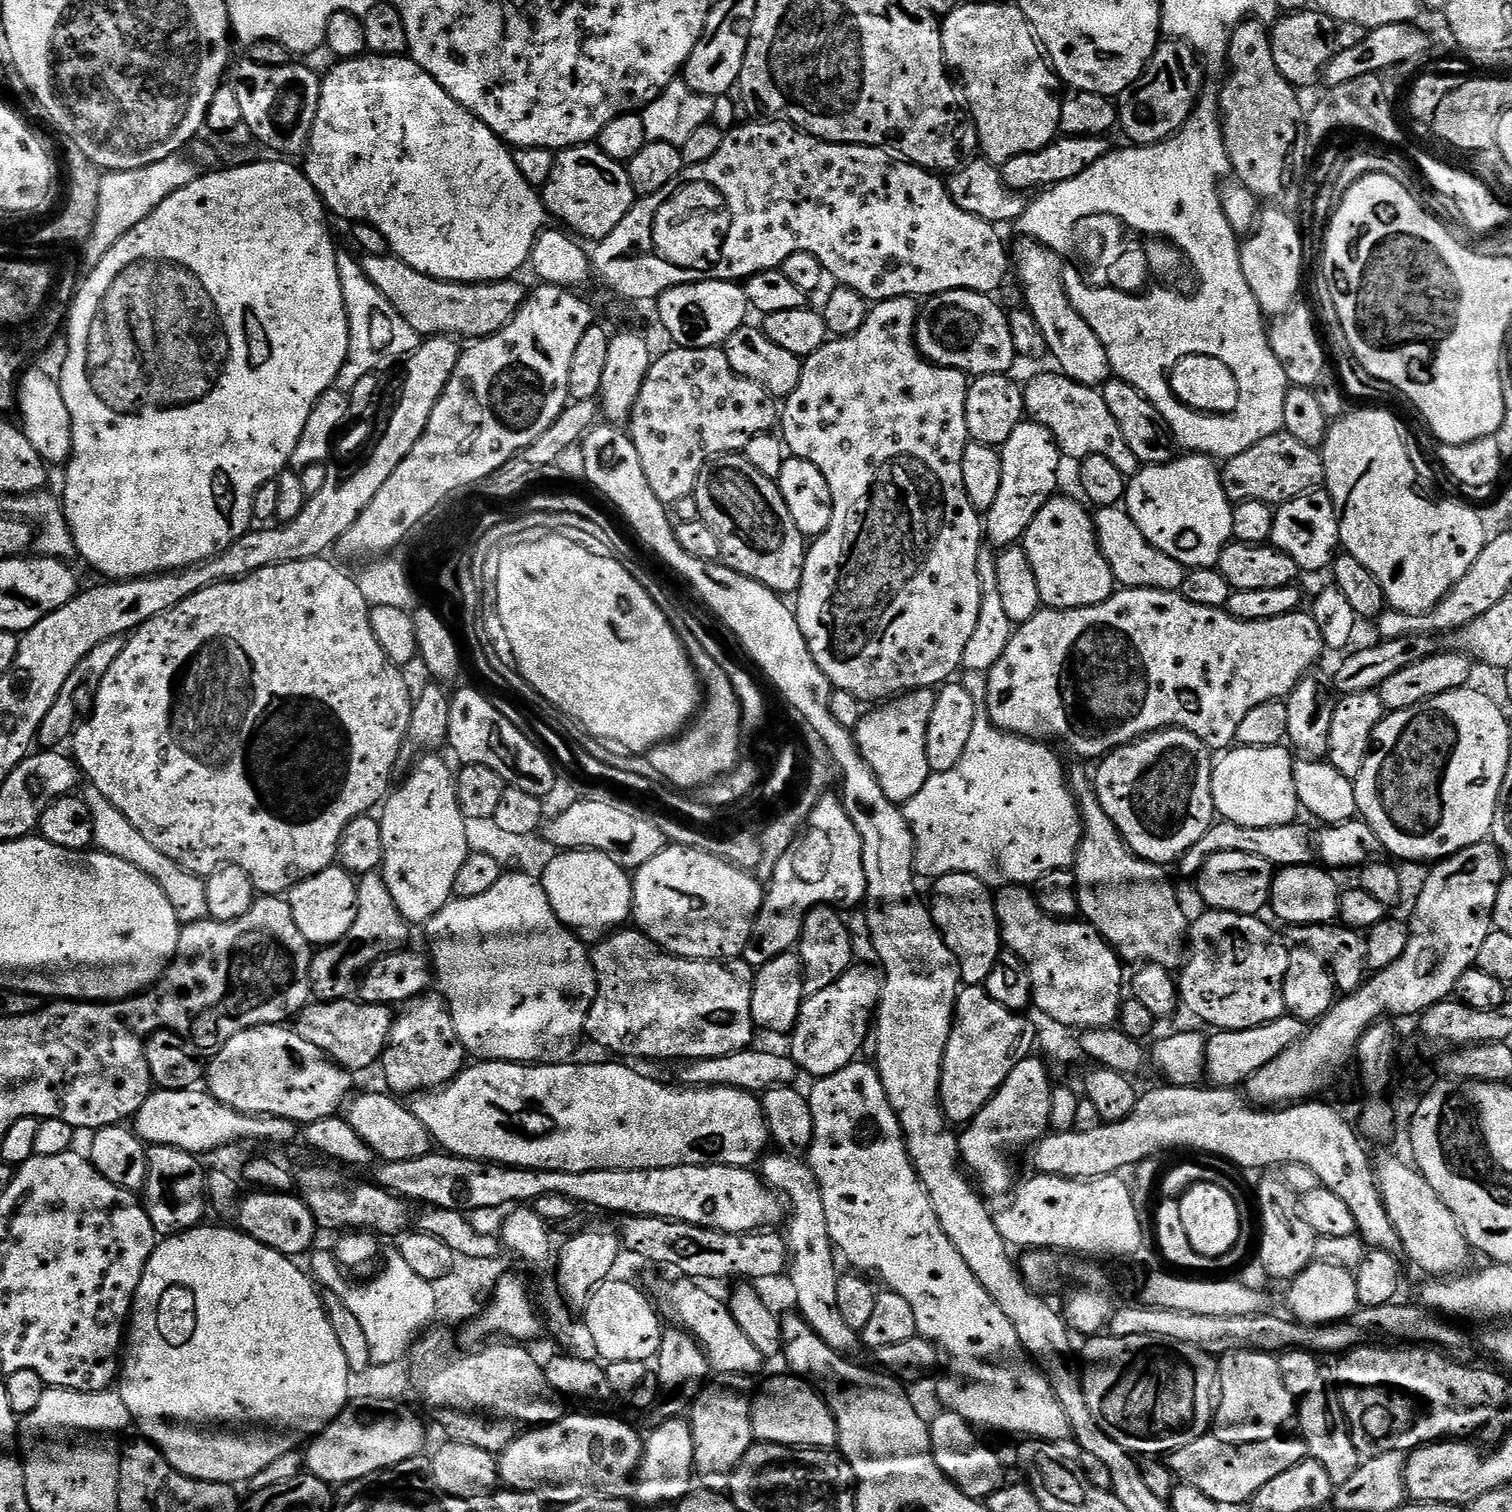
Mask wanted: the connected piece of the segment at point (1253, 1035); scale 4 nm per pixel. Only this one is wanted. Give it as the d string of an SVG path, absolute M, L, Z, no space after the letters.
M1291 1014L1282 1015L1277 1020L1271 1020L1262 1026L1254 1026L1246 1030L1213 1031L1212 1036L1207 1037L1204 1045L1204 1066L1207 1079L1217 1088L1235 1089L1248 1081L1255 1072L1262 1070L1262 1066L1272 1062L1278 1054L1282 1054L1282 1050L1286 1050L1294 1042L1301 1040L1305 1031L1305 1021Z

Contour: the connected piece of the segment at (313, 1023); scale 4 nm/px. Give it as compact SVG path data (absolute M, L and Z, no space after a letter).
M359 999L321 1000L309 1003L300 1015L295 1017L294 1030L310 1046L318 1046L324 1055L335 1060L341 1068L357 1070L375 1065L388 1047L392 1033L394 1012L386 1004L362 1004Z

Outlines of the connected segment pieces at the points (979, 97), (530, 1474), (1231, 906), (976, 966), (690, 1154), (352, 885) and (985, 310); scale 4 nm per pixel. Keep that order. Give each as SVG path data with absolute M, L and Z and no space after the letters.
M965 2L961 8L954 10L950 15L943 17L940 33L942 34L942 50L944 51L945 64L948 65L949 69L951 69L957 77L960 75L961 78L964 79L964 92L962 88L962 96L963 99L964 96L968 99L966 108L970 113L972 123L976 125L976 133L980 139L979 151L982 153L983 159L988 160L991 164L999 166L1015 156L1030 154L1031 152L1037 152L1038 150L1047 148L1053 140L1057 139L1058 133L1060 132L1062 84L1051 63L1046 59L1045 53L1041 49L1040 41L1036 39L1036 34L1032 30L1032 23L1026 18L1024 11L1020 9L1019 3L972 4L972 2Z
M564 1414L552 1424L521 1432L506 1445L498 1456L500 1484L515 1492L533 1492L552 1506L595 1496L624 1498L643 1456L644 1440L626 1421Z
M1238 850L1218 852L1206 858L1195 877L1196 892L1205 900L1209 909L1218 912L1237 912L1243 916L1255 916L1269 907L1272 894L1273 865L1258 854L1242 854Z
M952 872L950 875L937 877L933 884L934 894L930 899L932 918L955 955L961 981L968 986L981 985L1003 949L995 897L985 881L968 872Z
M486 1060L476 1062L473 1066L465 1067L464 1071L458 1073L443 1088L433 1088L425 1090L419 1094L413 1095L410 1100L410 1107L414 1115L418 1118L418 1122L422 1122L422 1126L426 1126L426 1130L432 1135L433 1141L437 1145L440 1144L445 1153L450 1156L461 1156L462 1158L470 1158L471 1160L486 1160L493 1164L507 1164L510 1168L537 1168L538 1170L546 1170L547 1172L589 1172L590 1170L650 1170L651 1168L673 1168L675 1164L729 1164L735 1168L752 1168L753 1165L765 1155L766 1149L769 1147L770 1137L768 1134L768 1123L764 1117L764 1105L759 1095L751 1092L743 1092L737 1088L686 1088L675 1086L671 1088L668 1084L663 1084L660 1080L651 1080L648 1076L643 1076L640 1072L635 1072L632 1068L627 1068L627 1063L616 1062L620 1064L576 1064L577 1062L553 1062L551 1064L509 1064L507 1060Z
M333 866L298 882L287 893L286 899L294 914L294 922L298 922L298 930L302 930L302 938L313 946L323 946L338 942L354 926L358 894L356 893L357 877L345 868Z
M970 290L927 297L916 316L916 348L920 355L939 368L967 372L972 378L1011 373L1012 363L1017 363L1018 357L1010 334L1008 312L992 300L995 299L991 295Z

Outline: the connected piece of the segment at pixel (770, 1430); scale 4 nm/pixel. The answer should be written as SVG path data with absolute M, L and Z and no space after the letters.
M787 1375L770 1381L760 1393L755 1393L752 1402L753 1437L766 1444L781 1444L787 1448L835 1449L840 1435L828 1403L807 1379Z

